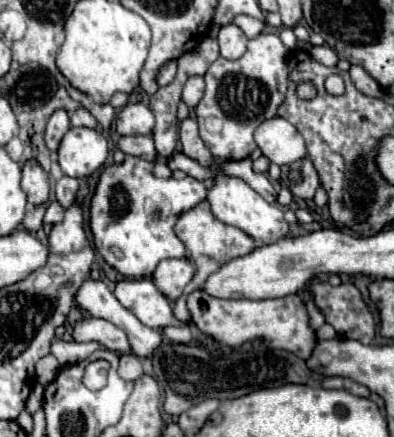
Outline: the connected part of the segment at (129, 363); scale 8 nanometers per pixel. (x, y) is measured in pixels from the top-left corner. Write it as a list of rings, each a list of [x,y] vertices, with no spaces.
[[[121,355],[119,357],[119,375],[125,381],[135,381],[139,375],[143,375],[139,359],[135,355]]]

